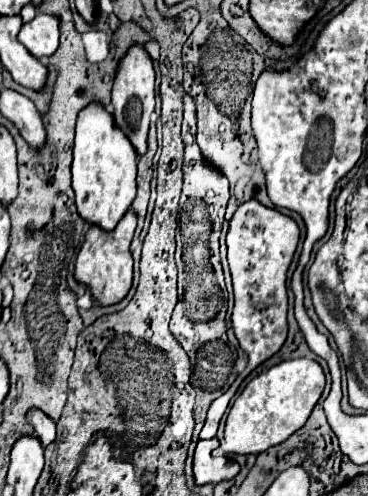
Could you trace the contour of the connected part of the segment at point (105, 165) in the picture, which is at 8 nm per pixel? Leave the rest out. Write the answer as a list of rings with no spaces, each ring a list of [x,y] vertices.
[[[92,102],[82,108],[76,120],[72,188],[78,212],[88,224],[112,230],[120,222],[136,196],[136,164],[136,150],[126,134],[118,130],[108,108],[102,102]]]

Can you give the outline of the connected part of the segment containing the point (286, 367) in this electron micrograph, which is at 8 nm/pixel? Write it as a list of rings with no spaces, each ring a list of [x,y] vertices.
[[[284,360],[252,378],[230,408],[222,450],[228,454],[260,454],[300,430],[324,392],[324,370],[316,360]]]

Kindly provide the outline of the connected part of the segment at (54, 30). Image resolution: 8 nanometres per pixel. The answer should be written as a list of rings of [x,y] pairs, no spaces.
[[[36,14],[34,20],[22,26],[22,30],[18,32],[18,40],[36,58],[52,56],[58,48],[58,18]]]

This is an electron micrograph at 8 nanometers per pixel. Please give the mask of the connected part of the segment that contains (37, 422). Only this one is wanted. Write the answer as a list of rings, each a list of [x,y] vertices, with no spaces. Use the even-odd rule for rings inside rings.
[[[30,410],[30,414],[26,418],[30,418],[30,424],[34,426],[42,446],[48,446],[50,442],[54,442],[54,438],[56,438],[56,424],[54,424],[54,420],[48,414],[44,414],[42,410]]]

